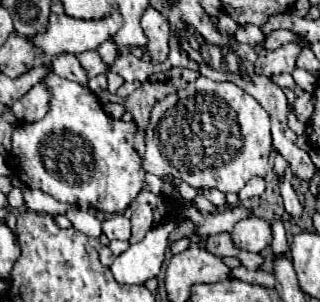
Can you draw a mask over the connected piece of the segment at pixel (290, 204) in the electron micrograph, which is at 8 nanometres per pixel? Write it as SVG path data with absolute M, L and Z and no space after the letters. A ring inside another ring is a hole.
M291 188L291 190L285 190L285 192L283 192L283 198L285 198L285 210L287 210L291 216L299 218L299 216L301 216L303 206L301 206L301 202L299 202L297 194L293 192L293 188Z

